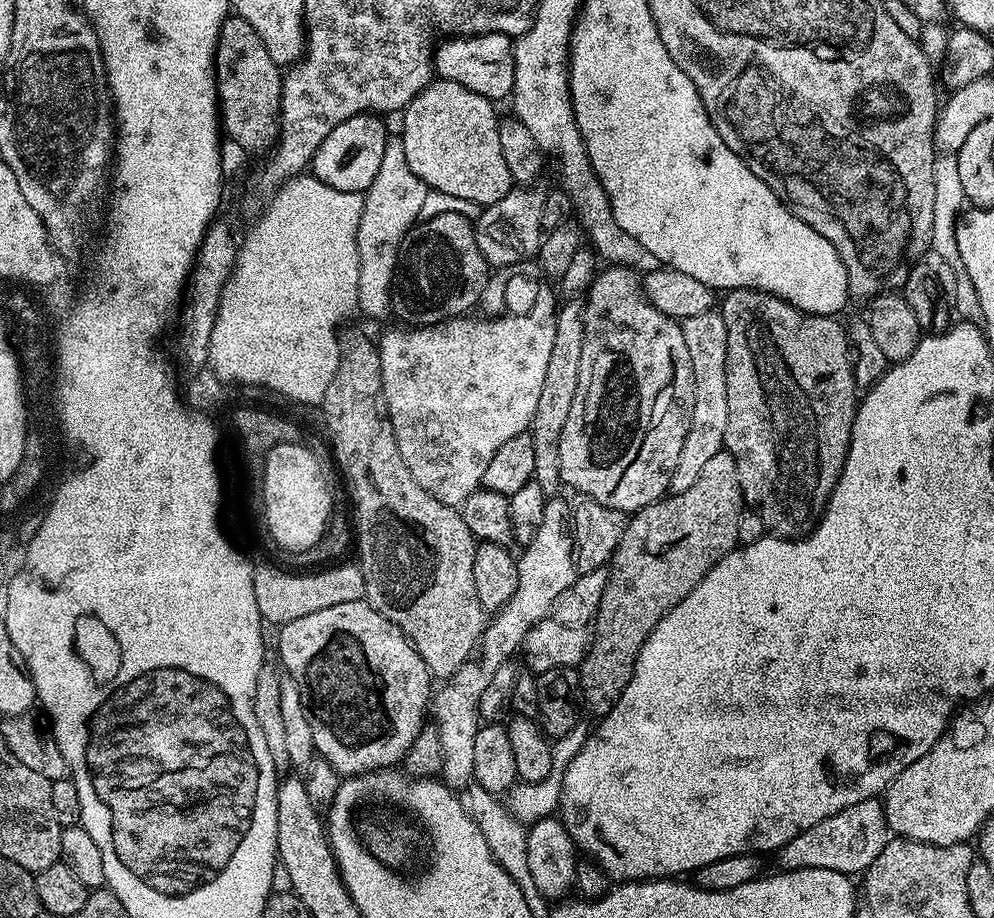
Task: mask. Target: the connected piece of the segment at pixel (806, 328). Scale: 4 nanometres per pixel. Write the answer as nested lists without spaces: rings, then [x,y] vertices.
[[[733,288],[723,293],[724,301],[719,301],[718,311],[720,316],[726,322],[726,406],[730,410],[730,418],[726,422],[726,438],[724,439],[724,447],[730,455],[736,460],[738,466],[738,482],[742,486],[742,494],[744,495],[745,505],[751,511],[758,514],[758,518],[762,518],[765,529],[773,536],[781,536],[784,540],[799,540],[811,533],[815,529],[816,525],[819,524],[821,516],[824,515],[824,507],[828,505],[828,499],[830,494],[834,490],[834,486],[838,482],[838,478],[842,474],[844,469],[844,463],[848,457],[848,443],[852,437],[852,423],[856,417],[856,409],[858,407],[858,385],[854,374],[852,373],[853,361],[850,359],[850,341],[848,334],[843,323],[839,324],[839,319],[836,316],[815,316],[809,312],[803,312],[794,307],[790,302],[786,302],[782,298],[772,296],[768,292],[760,292],[756,288]]]

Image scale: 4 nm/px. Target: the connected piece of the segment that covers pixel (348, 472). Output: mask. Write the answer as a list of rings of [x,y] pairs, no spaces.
[[[360,332],[343,333],[340,346],[340,365],[334,374],[334,382],[330,382],[330,386],[326,390],[322,409],[324,408],[324,424],[328,427],[329,438],[332,439],[332,456],[336,459],[341,474],[344,475],[344,484],[348,487],[349,494],[352,495],[353,506],[356,507],[354,544],[357,549],[360,547],[358,567],[364,575],[364,594],[367,603],[371,604],[373,608],[377,608],[387,620],[398,626],[398,630],[402,630],[406,634],[406,638],[418,650],[418,654],[422,654],[422,662],[426,662],[433,677],[437,681],[444,682],[473,659],[486,627],[486,613],[484,607],[478,602],[478,590],[474,590],[474,554],[478,541],[475,536],[470,534],[470,526],[466,526],[463,511],[457,510],[453,505],[438,502],[438,498],[434,498],[429,492],[422,490],[422,486],[418,486],[418,482],[414,482],[414,474],[410,474],[406,462],[402,462],[402,458],[398,454],[398,444],[392,433],[392,425],[389,424],[387,415],[382,411],[381,392],[380,354],[377,345],[373,341],[371,344]]]

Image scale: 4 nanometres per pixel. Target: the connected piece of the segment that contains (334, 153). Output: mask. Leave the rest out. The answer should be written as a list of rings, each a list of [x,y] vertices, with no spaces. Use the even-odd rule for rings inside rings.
[[[365,114],[346,118],[326,138],[322,138],[322,146],[314,154],[310,165],[311,175],[317,176],[326,186],[334,186],[334,190],[358,192],[364,194],[382,166],[383,156],[390,141],[390,135],[379,115]]]

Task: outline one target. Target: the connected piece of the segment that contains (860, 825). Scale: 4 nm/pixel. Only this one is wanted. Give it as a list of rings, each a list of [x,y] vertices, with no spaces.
[[[879,799],[858,802],[854,806],[846,806],[846,810],[838,810],[838,814],[790,838],[790,842],[786,842],[778,849],[779,867],[790,872],[799,868],[821,868],[849,874],[863,874],[872,865],[874,858],[882,854],[889,839],[890,833],[883,803]]]

